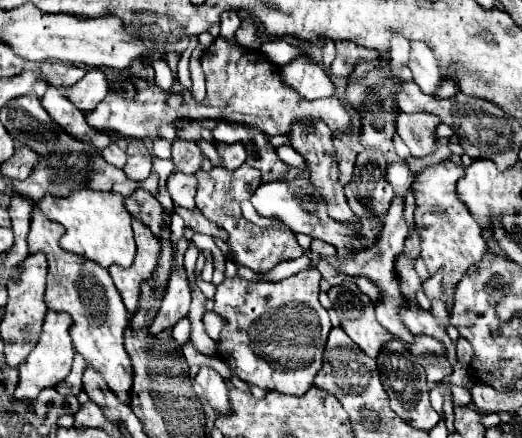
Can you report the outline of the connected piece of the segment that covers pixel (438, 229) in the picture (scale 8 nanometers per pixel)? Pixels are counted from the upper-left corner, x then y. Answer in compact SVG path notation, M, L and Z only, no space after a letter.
M429 164L413 178L413 196L415 196L415 226L421 238L421 258L429 270L429 276L435 276L439 270L443 272L441 294L439 300L443 304L453 302L455 286L461 282L471 264L483 260L489 252L487 240L483 238L483 230L473 220L465 202L457 196L457 182L465 176L465 168L461 164Z

